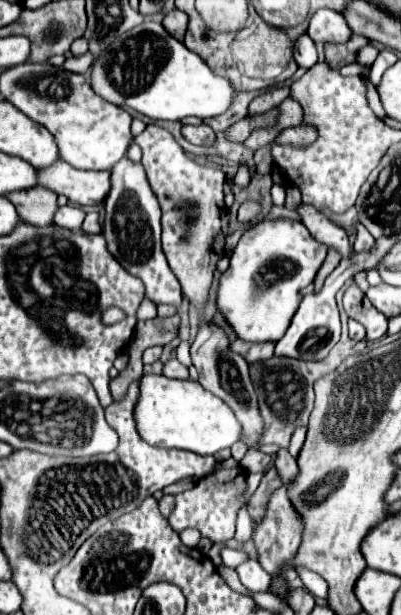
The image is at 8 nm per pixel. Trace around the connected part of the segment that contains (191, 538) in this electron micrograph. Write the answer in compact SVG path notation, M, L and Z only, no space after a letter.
M185 528L185 530L181 532L181 542L183 542L185 546L189 546L189 548L197 548L199 540L201 540L201 534L199 534L195 528Z

